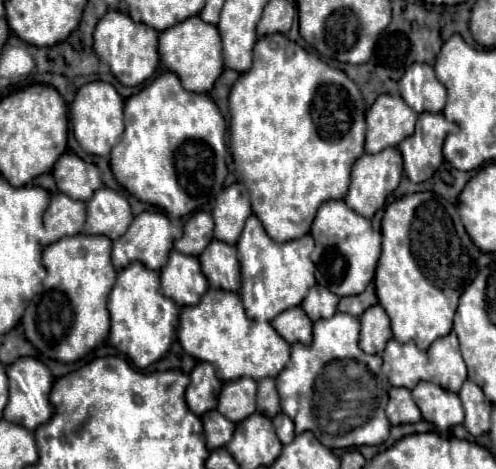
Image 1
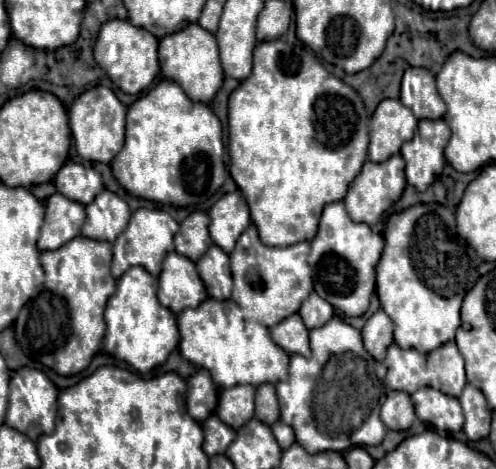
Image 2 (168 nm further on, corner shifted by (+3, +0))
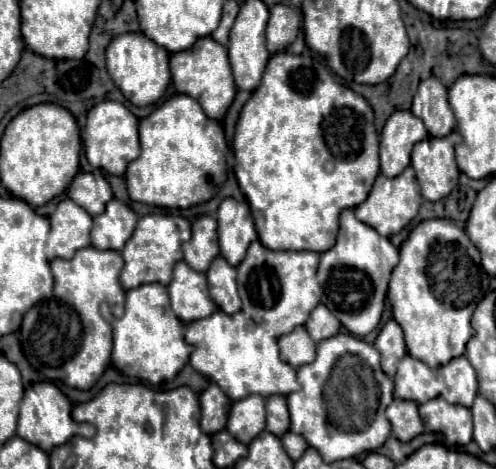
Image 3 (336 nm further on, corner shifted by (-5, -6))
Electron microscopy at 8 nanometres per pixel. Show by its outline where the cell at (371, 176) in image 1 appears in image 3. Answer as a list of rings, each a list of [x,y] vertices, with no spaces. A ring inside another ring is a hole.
[[[406,167],[398,177],[392,177],[392,179],[380,173],[374,181],[374,187],[372,187],[368,199],[364,203],[360,203],[354,209],[354,213],[362,223],[374,227],[384,237],[390,237],[390,235],[402,231],[416,217],[420,203],[422,203],[422,197],[418,191],[418,181],[416,181],[414,169]]]

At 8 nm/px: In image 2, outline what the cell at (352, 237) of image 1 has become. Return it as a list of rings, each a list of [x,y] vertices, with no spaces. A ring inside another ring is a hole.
[[[338,201],[324,207],[318,235],[310,241],[310,245],[312,251],[308,255],[308,265],[314,275],[314,291],[346,317],[364,315],[370,305],[370,295],[374,293],[376,265],[384,249],[382,235],[374,233],[364,223],[352,221],[344,203]]]

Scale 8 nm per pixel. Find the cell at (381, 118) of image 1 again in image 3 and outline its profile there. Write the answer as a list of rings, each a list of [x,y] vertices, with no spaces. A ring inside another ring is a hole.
[[[394,111],[380,135],[380,171],[388,177],[400,175],[410,165],[410,151],[414,143],[426,139],[428,131],[410,111]]]

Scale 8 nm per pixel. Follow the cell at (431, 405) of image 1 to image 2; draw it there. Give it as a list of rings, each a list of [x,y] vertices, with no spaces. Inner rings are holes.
[[[424,387],[412,393],[412,403],[418,419],[438,431],[456,433],[464,425],[464,413],[456,397],[444,395],[432,387]]]

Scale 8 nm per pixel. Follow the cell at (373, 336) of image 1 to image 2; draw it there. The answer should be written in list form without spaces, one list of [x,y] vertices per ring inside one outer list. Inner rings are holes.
[[[380,309],[376,311],[364,325],[362,329],[362,337],[364,337],[364,345],[368,349],[368,353],[372,357],[376,357],[376,361],[384,361],[384,353],[388,349],[388,345],[394,343],[394,325],[392,319]]]

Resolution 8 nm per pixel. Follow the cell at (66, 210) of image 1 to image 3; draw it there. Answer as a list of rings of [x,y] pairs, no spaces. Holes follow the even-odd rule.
[[[62,199],[50,215],[50,237],[46,243],[48,259],[72,259],[72,255],[90,245],[92,217],[72,199]]]

